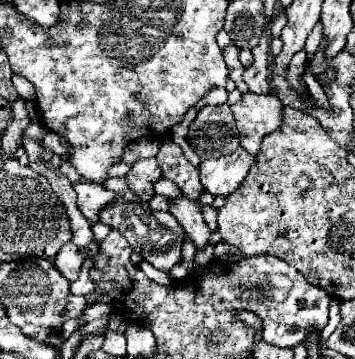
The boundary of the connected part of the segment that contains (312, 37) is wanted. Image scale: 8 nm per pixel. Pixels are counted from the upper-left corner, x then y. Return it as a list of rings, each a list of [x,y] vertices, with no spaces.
[[[318,22],[312,30],[311,34],[308,36],[305,43],[304,50],[306,52],[307,62],[312,60],[314,57],[314,54],[316,53],[316,50],[322,41],[322,38],[322,25],[320,22]]]

